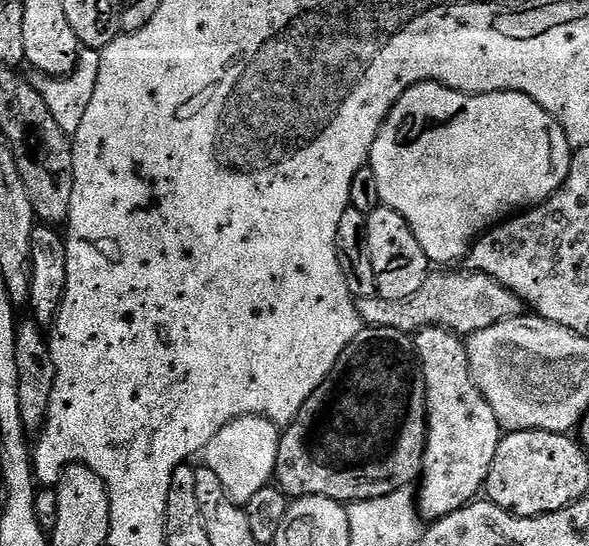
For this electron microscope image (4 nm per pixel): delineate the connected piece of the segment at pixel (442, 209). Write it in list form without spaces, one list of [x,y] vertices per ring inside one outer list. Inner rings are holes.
[[[424,82],[412,85],[398,98],[396,105],[392,105],[392,109],[386,120],[382,122],[380,133],[370,150],[368,171],[374,174],[372,186],[380,189],[383,204],[391,207],[396,213],[400,213],[400,217],[404,217],[404,221],[408,221],[412,233],[416,233],[416,241],[420,241],[420,245],[430,258],[431,264],[438,265],[438,263],[454,263],[457,259],[458,262],[465,260],[466,256],[470,254],[471,247],[474,246],[475,239],[483,231],[489,231],[491,227],[501,223],[504,219],[511,218],[515,213],[537,207],[544,200],[551,199],[568,177],[571,158],[572,148],[564,129],[543,107],[536,105],[536,101],[532,101],[532,97],[519,91],[497,91],[483,95],[469,95],[463,91],[446,87],[443,83]],[[450,135],[462,135],[462,151],[457,151],[458,143]]]

